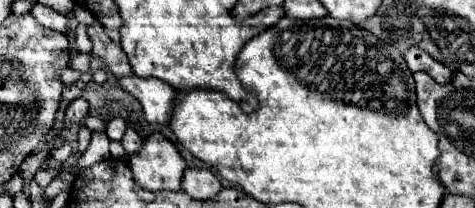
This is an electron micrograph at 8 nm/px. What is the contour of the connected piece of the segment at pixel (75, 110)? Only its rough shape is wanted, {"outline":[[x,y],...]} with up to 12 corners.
{"outline":[[78,98],[68,106],[66,118],[82,124],[90,112],[88,102]]}

